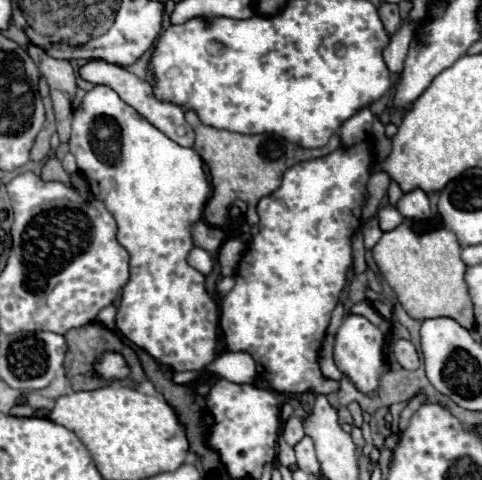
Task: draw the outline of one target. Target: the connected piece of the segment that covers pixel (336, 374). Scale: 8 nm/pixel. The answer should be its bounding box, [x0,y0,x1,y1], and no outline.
[320,336,342,380]

